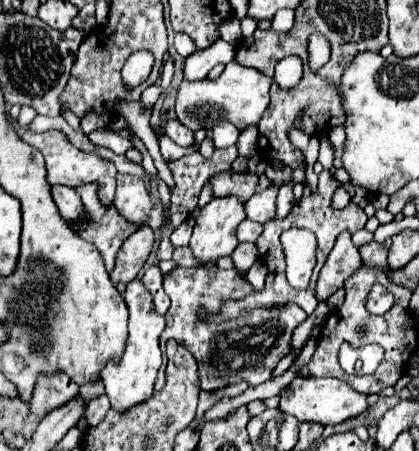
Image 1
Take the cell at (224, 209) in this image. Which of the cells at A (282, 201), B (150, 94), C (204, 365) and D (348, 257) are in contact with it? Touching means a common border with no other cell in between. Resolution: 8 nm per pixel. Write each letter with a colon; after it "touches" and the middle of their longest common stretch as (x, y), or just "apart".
A: apart
B: apart
C: touches (207, 269)
D: apart

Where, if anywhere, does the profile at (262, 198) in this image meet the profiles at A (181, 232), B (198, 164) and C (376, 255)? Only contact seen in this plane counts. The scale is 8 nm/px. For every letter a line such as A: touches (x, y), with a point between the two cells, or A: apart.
A: apart
B: apart
C: apart

